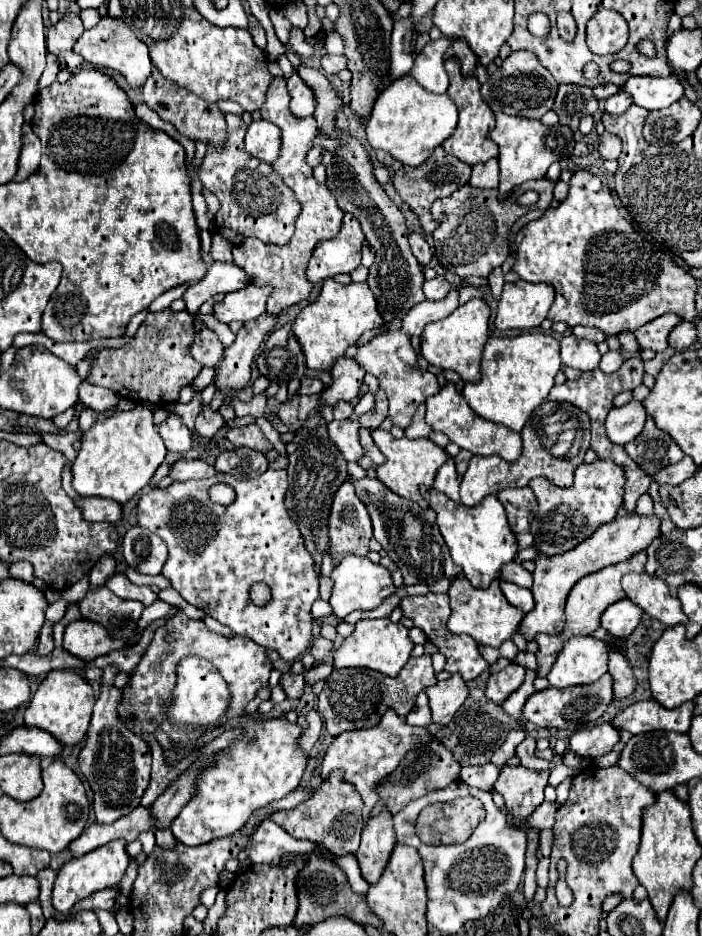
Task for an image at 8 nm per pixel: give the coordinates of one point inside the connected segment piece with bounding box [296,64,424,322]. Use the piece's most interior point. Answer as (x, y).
(396, 278)

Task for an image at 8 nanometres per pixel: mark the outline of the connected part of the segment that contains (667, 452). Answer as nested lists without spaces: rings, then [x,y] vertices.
[[[650,416],[640,436],[626,444],[624,450],[646,474],[656,474],[658,470],[678,464],[684,458],[684,452],[676,446],[676,442],[672,442],[672,438],[668,438],[662,430],[656,430]]]

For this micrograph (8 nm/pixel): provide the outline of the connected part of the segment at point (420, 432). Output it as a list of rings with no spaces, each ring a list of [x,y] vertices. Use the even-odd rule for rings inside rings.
[[[420,404],[418,412],[416,412],[416,414],[414,414],[414,418],[412,418],[410,428],[406,428],[406,438],[410,438],[410,440],[426,438],[430,432],[432,432],[432,428],[424,422],[424,404]]]

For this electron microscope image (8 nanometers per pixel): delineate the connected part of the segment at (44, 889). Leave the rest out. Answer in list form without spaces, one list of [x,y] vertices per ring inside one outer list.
[[[44,868],[36,874],[36,880],[40,882],[40,904],[42,904],[42,910],[44,910],[44,918],[50,918],[54,914],[54,908],[52,908],[52,902],[50,902],[50,892],[52,892],[52,886],[54,886],[54,878],[56,878],[56,872],[52,868]]]

